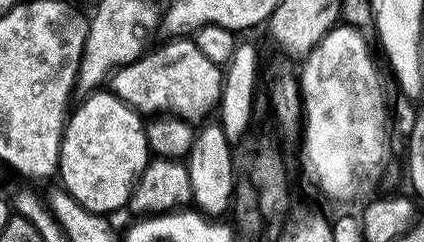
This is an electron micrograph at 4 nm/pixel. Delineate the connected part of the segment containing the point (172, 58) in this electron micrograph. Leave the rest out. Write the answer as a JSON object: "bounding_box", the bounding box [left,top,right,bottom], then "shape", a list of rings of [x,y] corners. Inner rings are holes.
{"bounding_box":[110,37,223,123],"shape":[[[179,37],[169,41],[169,45],[163,51],[157,49],[153,53],[136,61],[119,67],[110,78],[110,90],[117,98],[124,101],[138,114],[153,116],[155,114],[170,114],[179,116],[189,122],[197,123],[218,106],[222,92],[223,71],[222,68],[204,57],[192,38]]]}

